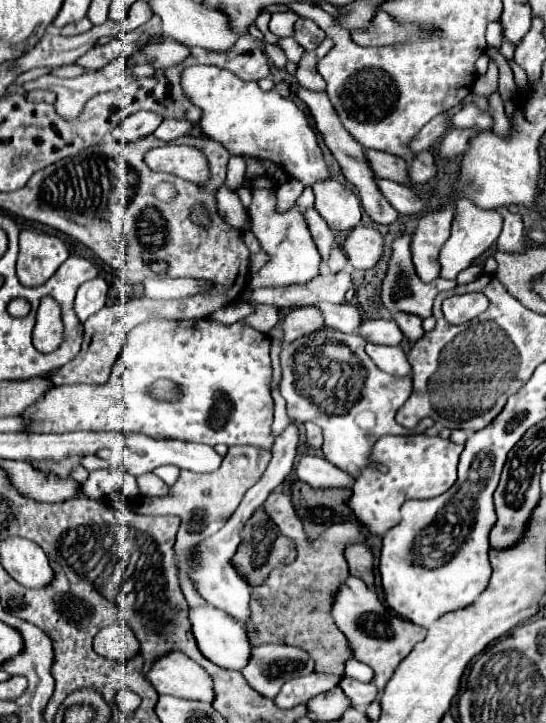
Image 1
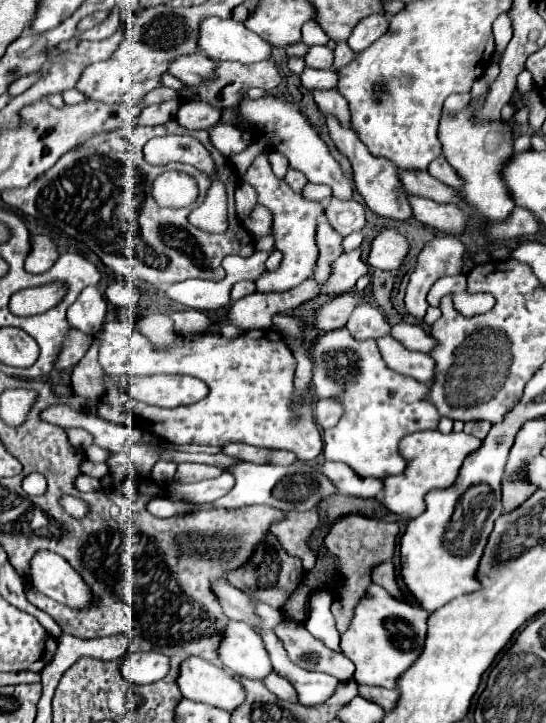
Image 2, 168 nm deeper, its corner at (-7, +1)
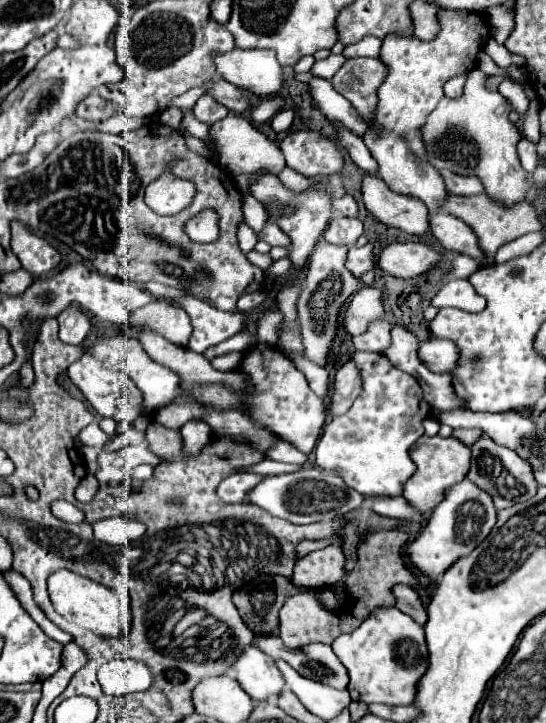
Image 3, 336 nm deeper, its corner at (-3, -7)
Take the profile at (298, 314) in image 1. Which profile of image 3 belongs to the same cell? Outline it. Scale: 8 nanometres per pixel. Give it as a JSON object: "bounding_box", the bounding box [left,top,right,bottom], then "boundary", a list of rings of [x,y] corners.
{"bounding_box":[343,286,383,336],"boundary":[[[363,286],[359,292],[353,294],[353,300],[347,304],[343,328],[351,336],[357,336],[367,328],[371,320],[377,320],[383,316],[383,302],[381,302],[381,290],[373,286]]]}

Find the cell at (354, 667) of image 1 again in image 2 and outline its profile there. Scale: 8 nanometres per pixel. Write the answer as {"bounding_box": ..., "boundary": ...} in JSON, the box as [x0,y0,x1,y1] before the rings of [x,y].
{"bounding_box":[305,590,341,652],"boundary":[[[329,590],[315,592],[309,600],[309,616],[307,616],[305,628],[311,634],[315,634],[319,640],[323,640],[327,646],[341,652],[339,642],[335,640],[339,638],[339,632],[335,628],[335,620],[329,608],[331,608],[331,592]]]}

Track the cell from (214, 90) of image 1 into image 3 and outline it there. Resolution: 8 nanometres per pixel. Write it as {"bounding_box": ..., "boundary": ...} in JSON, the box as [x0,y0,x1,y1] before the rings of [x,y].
{"bounding_box":[333,196,357,216],"boundary":[[[343,196],[343,198],[333,198],[333,208],[341,212],[343,216],[357,216],[357,202],[353,196]]]}

